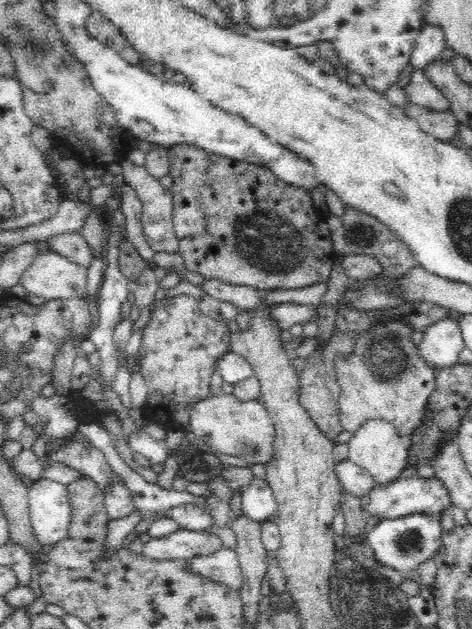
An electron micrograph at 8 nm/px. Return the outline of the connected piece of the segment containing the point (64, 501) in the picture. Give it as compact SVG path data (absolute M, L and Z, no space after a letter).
M40 478L29 487L27 494L35 541L48 546L64 539L71 522L67 487L53 480Z

